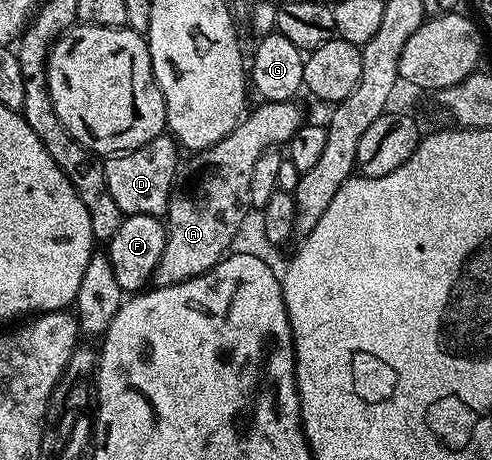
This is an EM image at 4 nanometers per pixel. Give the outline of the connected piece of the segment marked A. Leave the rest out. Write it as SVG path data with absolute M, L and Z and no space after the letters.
M295 101L260 102L260 107L256 111L248 110L221 141L194 152L188 163L186 160L187 180L172 190L165 212L167 240L165 253L161 253L161 261L157 261L154 286L168 287L204 275L232 250L231 242L252 210L249 181L253 177L253 165L257 165L257 157L261 157L263 151L286 145L295 130L303 126L305 116L297 104Z

